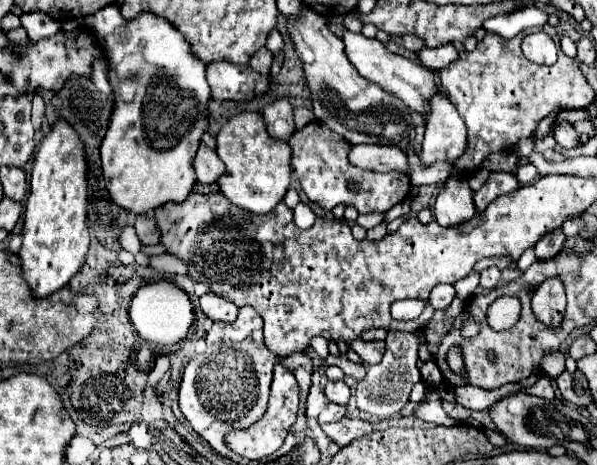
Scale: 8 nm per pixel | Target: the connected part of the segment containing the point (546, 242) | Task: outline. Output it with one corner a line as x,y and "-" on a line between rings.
547,235
547,237
543,237
537,245
535,245
535,255
537,255
537,259
551,259
551,257
555,257
561,249
563,249
563,237
561,235

